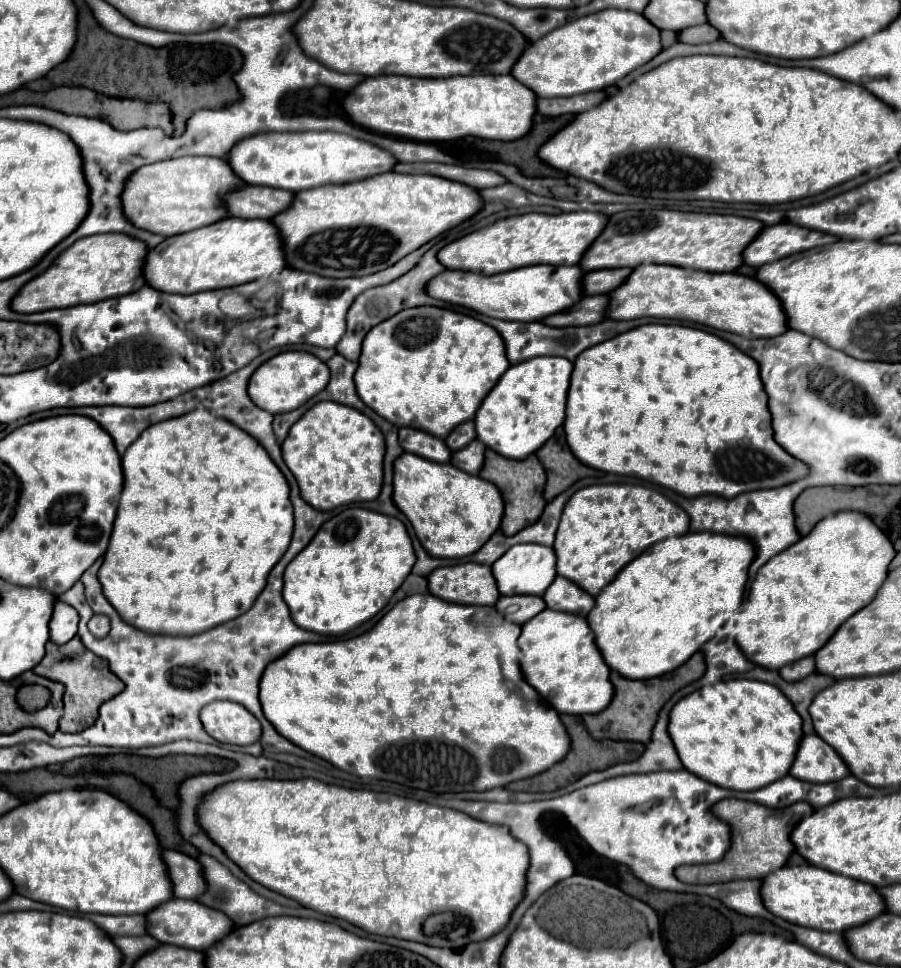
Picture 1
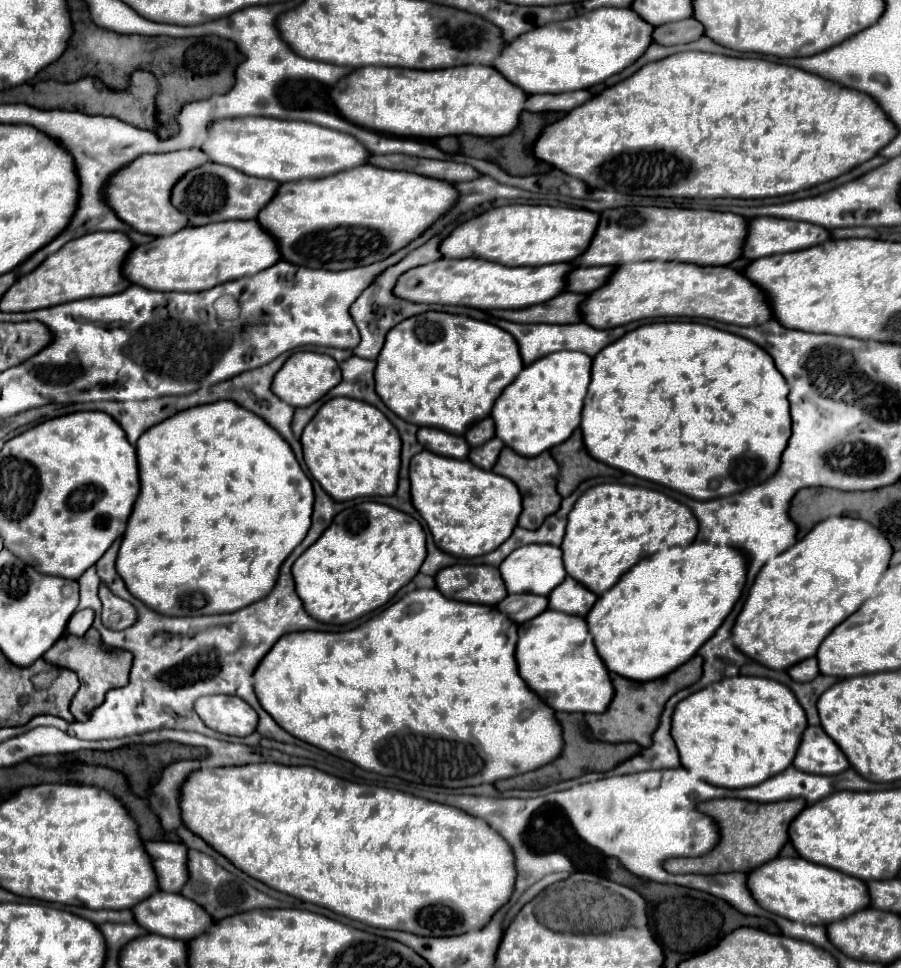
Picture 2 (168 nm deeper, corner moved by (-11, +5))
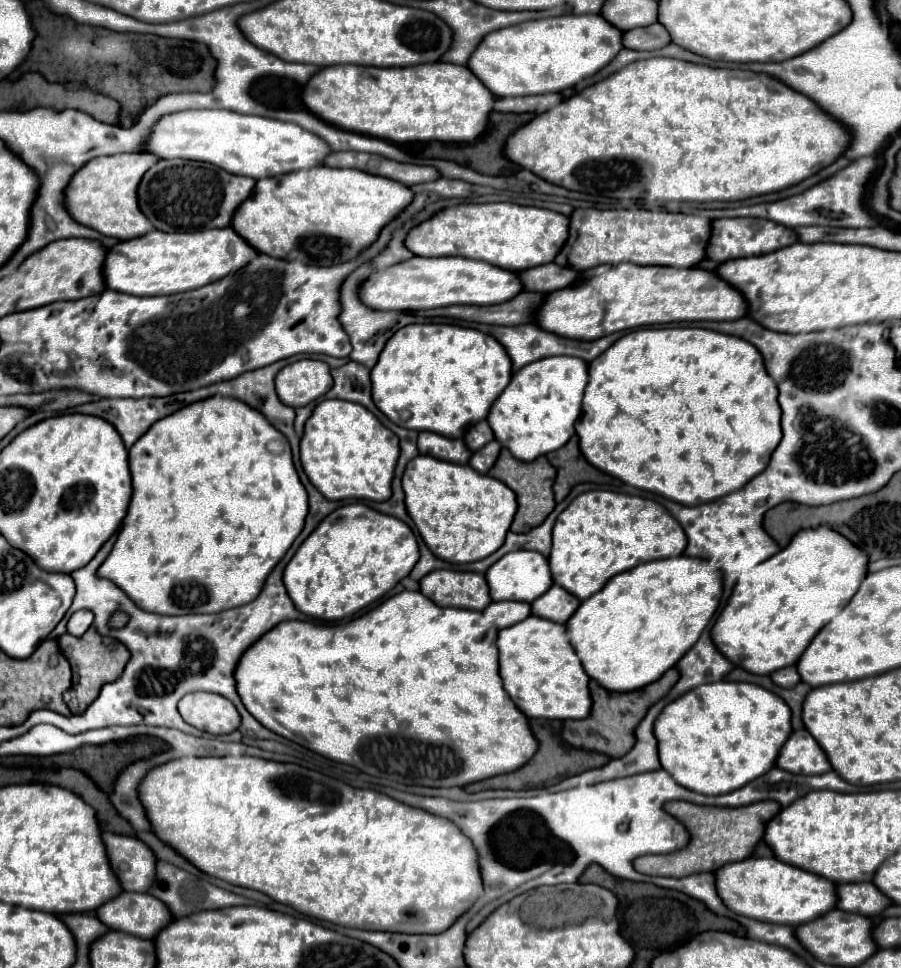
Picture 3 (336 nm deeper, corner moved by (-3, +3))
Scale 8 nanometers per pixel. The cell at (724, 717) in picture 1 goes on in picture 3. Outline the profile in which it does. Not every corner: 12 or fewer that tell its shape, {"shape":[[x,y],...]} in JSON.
{"shape":[[702,684],[654,722],[680,786],[726,794],[766,774],[786,702]]}

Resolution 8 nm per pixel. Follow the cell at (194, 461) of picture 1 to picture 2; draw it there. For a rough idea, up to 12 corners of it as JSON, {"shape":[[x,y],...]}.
{"shape":[[246,408],[136,442],[116,572],[166,616],[266,598],[312,484]]}

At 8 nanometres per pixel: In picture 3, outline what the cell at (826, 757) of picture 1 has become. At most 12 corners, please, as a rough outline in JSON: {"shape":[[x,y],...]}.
{"shape":[[808,730],[790,734],[776,766],[792,774],[832,770]]}

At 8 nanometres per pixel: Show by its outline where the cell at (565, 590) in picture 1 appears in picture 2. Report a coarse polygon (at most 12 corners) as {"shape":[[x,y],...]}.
{"shape":[[578,580],[550,592],[550,610],[586,616],[598,596]]}

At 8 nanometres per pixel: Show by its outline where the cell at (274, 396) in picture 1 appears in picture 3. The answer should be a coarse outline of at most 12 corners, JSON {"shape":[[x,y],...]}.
{"shape":[[298,360],[276,376],[280,400],[300,408],[330,388],[330,366]]}

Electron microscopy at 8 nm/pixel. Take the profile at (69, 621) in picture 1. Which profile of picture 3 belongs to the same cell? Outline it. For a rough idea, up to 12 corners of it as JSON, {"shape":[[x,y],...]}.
{"shape":[[78,610],[68,620],[68,632],[82,636],[94,622],[90,610]]}

